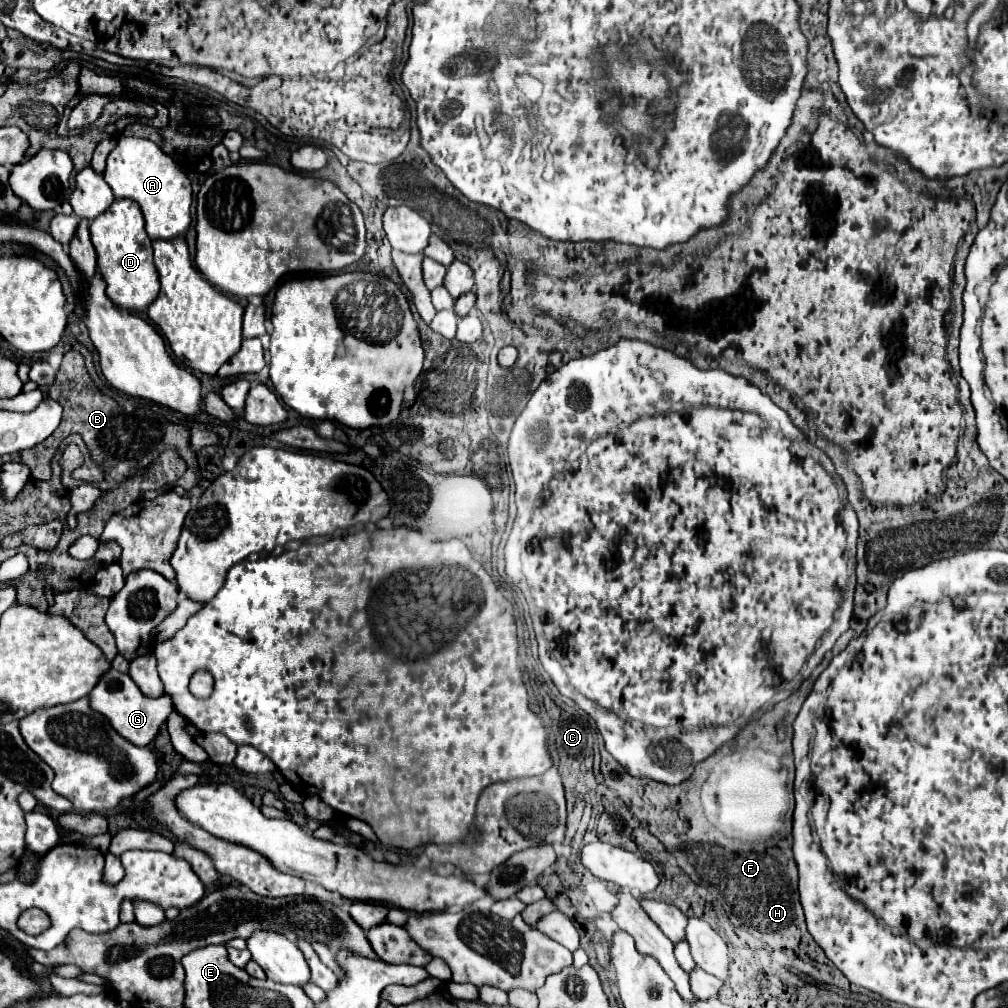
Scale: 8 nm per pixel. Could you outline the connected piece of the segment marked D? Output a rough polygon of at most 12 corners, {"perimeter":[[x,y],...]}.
{"perimeter":[[140,206],[90,222],[106,296],[142,310],[158,296]]}

